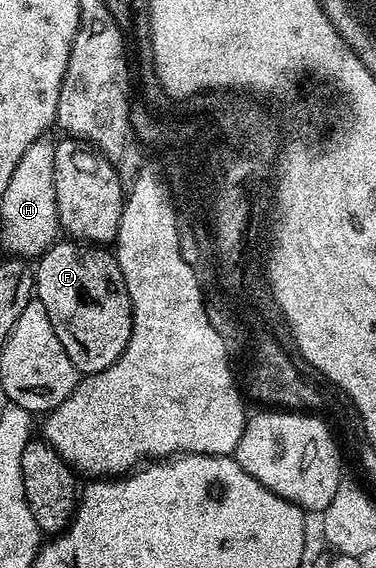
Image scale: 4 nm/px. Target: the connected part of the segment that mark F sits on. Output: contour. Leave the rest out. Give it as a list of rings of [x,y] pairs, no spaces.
[[[57,240],[39,255],[33,273],[34,297],[45,304],[49,324],[80,375],[96,374],[113,365],[125,352],[133,328],[131,297],[114,253],[99,244]]]

